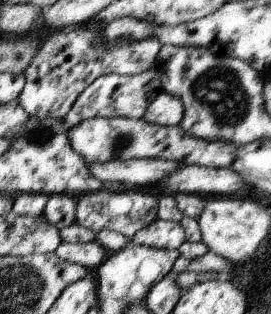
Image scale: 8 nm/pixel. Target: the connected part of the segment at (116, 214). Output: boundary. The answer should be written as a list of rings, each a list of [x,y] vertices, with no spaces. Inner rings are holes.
[[[127,188],[126,192],[98,190],[92,194],[81,194],[76,200],[74,223],[78,226],[84,226],[84,228],[90,228],[92,232],[96,233],[106,228],[106,230],[118,232],[130,240],[138,230],[157,219],[156,204],[158,204],[158,198],[141,194],[132,188]]]

